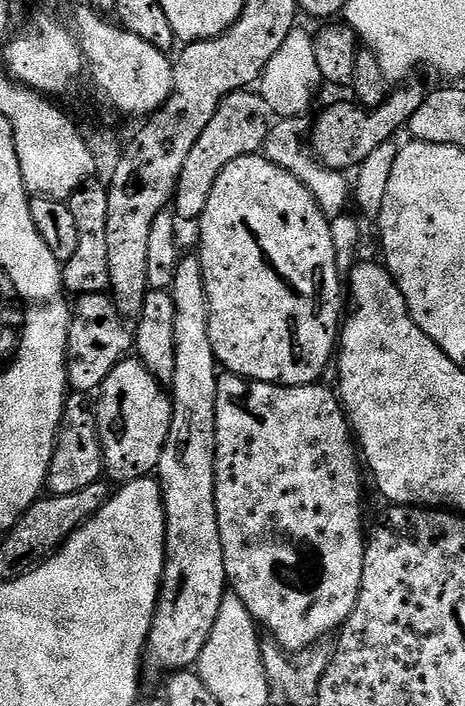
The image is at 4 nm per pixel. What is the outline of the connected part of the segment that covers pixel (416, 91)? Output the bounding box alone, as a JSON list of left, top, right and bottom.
[310,83,426,173]

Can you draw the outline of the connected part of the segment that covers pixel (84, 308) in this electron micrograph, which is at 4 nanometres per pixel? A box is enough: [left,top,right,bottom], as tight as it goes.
[66,294,134,393]

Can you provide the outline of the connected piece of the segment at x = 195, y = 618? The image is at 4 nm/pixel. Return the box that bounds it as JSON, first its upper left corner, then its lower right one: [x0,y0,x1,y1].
[146,255,230,674]

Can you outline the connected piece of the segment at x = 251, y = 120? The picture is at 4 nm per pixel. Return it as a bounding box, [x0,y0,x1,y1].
[174,90,270,221]

